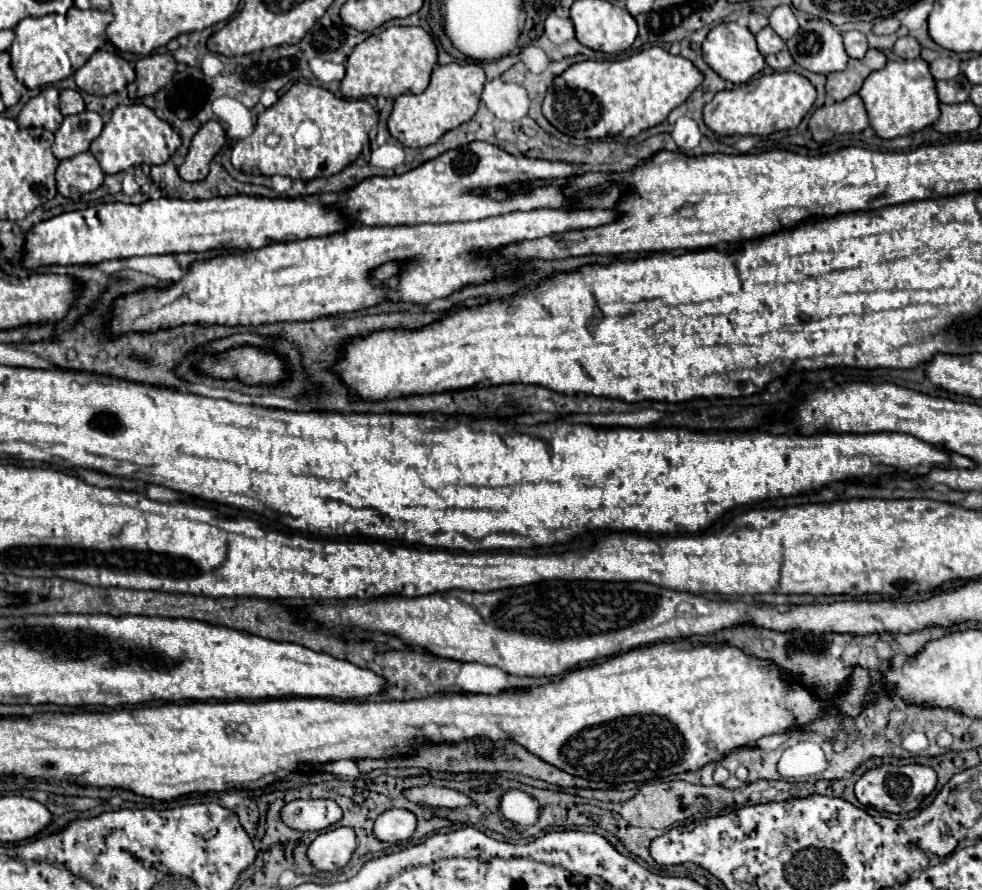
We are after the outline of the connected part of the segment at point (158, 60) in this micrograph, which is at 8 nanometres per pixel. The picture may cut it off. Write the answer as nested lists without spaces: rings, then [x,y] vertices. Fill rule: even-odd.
[[[170,52],[144,56],[135,64],[136,80],[127,86],[131,99],[140,99],[150,94],[156,94],[164,88],[176,72],[176,60]]]

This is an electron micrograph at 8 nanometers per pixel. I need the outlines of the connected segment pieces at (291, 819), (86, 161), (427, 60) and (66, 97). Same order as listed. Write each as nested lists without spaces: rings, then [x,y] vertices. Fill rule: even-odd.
[[[298,799],[288,802],[280,814],[290,828],[308,832],[336,824],[342,818],[342,808],[331,799]]]
[[[82,152],[80,156],[62,160],[56,170],[58,192],[64,198],[70,198],[72,192],[86,194],[96,190],[104,180],[104,172],[98,160],[90,152]]]
[[[390,26],[380,34],[368,36],[360,42],[346,60],[346,76],[340,92],[346,98],[384,96],[396,98],[400,94],[422,94],[430,84],[430,74],[436,64],[436,44],[422,28]]]
[[[62,90],[60,92],[60,112],[64,116],[84,112],[84,100],[78,90]]]

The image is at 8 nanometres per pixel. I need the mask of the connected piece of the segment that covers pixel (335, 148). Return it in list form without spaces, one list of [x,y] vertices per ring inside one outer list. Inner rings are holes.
[[[294,82],[288,92],[284,92],[278,102],[258,114],[256,128],[248,138],[242,138],[232,148],[232,166],[244,174],[264,174],[264,176],[288,176],[294,180],[312,180],[312,178],[328,178],[338,174],[342,168],[352,164],[364,146],[368,144],[368,134],[372,126],[378,122],[378,114],[374,106],[366,100],[346,100],[336,98],[332,92]],[[302,120],[312,120],[322,128],[322,140],[314,148],[298,148],[294,142],[294,132]],[[272,136],[280,136],[276,146],[272,144]]]

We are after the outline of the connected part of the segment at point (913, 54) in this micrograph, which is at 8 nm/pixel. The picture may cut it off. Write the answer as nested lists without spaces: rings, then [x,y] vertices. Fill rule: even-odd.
[[[902,36],[894,44],[894,54],[904,60],[916,60],[920,56],[920,44],[912,36]]]

